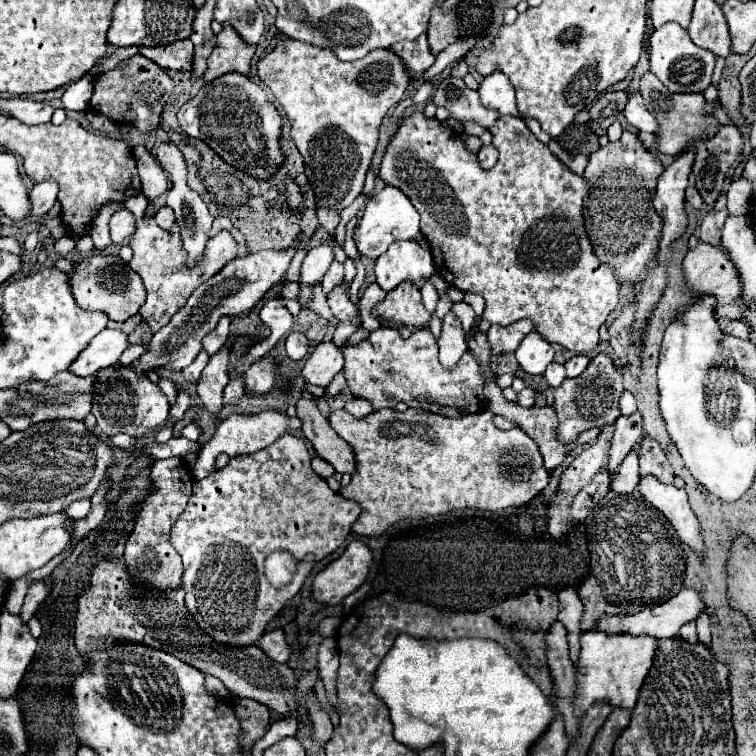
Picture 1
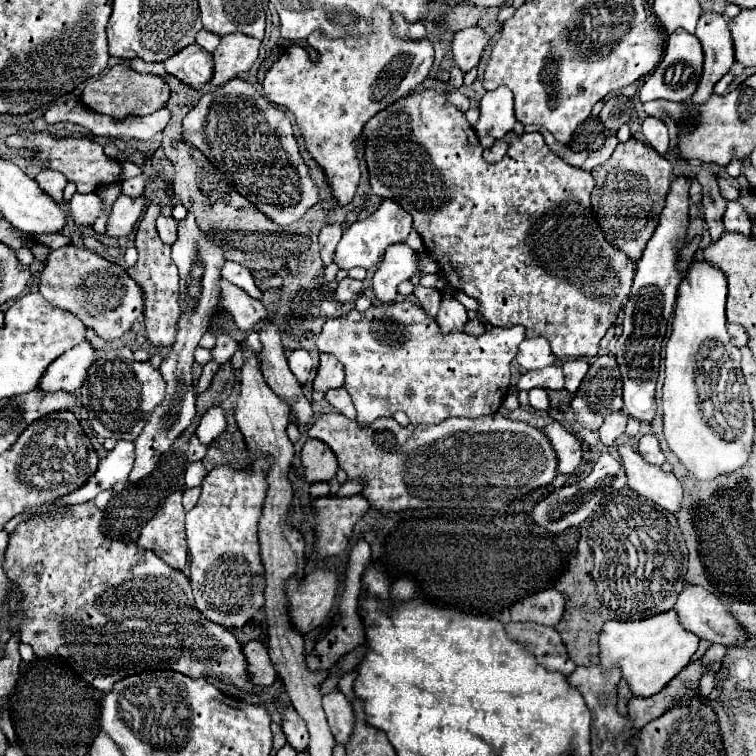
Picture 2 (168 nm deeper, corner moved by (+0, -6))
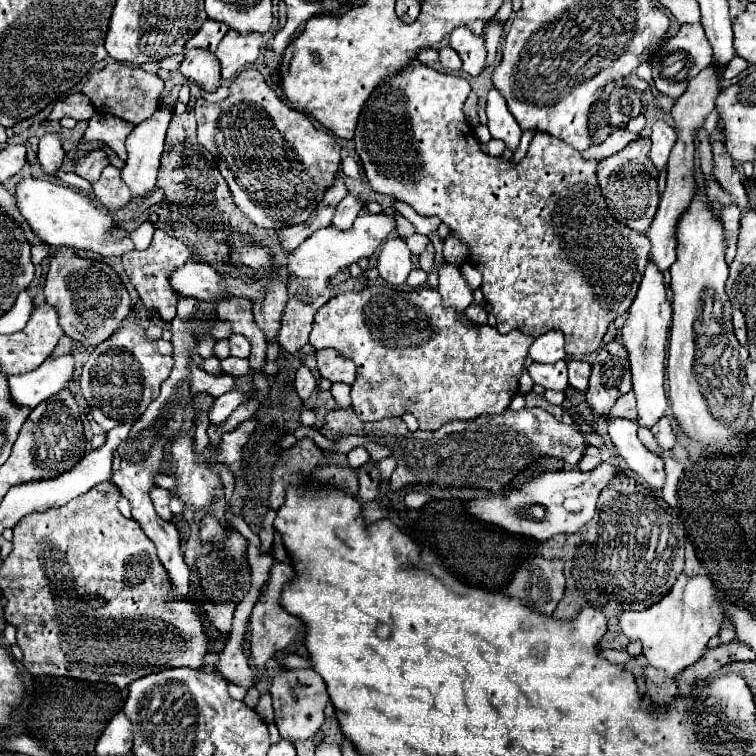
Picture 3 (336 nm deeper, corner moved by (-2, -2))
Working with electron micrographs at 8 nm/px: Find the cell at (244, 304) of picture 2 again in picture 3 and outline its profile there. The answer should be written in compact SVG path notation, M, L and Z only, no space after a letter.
M188 258L182 268L176 268L176 272L172 272L172 278L168 280L178 294L192 296L202 302L220 300L226 294L222 278L216 274L216 270L192 258Z

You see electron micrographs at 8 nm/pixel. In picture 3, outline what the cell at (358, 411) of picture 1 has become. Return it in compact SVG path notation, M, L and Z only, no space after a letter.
M332 384L330 392L332 392L332 396L334 396L334 400L336 400L336 404L340 408L348 408L350 406L350 386L346 386L346 384Z

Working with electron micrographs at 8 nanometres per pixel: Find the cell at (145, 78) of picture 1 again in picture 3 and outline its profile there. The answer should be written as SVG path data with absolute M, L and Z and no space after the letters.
M114 62L114 64L104 66L102 70L94 72L86 80L86 84L82 86L82 92L92 100L92 104L96 106L96 110L100 114L112 114L112 116L122 118L126 122L140 124L156 112L156 108L160 104L162 88L164 88L164 82L156 74L146 72L138 66L128 66L124 62L122 64Z

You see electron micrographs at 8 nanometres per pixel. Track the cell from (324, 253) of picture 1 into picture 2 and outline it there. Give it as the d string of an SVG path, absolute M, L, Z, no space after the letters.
M340 224L324 226L324 228L320 230L320 254L322 254L324 266L332 264L334 252L336 252L336 246L338 246L340 238L342 238L342 228L340 228Z

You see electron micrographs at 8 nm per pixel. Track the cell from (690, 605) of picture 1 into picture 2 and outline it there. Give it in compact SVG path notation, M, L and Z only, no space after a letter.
M688 586L680 592L678 600L676 600L676 616L682 624L682 628L694 632L698 638L708 640L708 642L718 642L724 646L732 646L732 644L740 644L744 640L744 632L738 626L736 618L732 616L732 612L726 608L726 604L714 596L712 592L708 592L702 586Z

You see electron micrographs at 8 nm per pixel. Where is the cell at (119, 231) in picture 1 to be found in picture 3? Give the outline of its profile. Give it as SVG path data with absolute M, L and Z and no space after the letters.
M160 106L148 120L138 124L132 130L132 134L128 136L128 140L126 140L128 160L126 160L126 166L122 168L122 180L128 184L128 188L132 190L134 196L150 192L154 188L154 184L156 184L160 154L162 154L162 146L164 146L164 138L166 138L166 128L168 128L168 122L170 122L172 114L174 114L172 108Z

